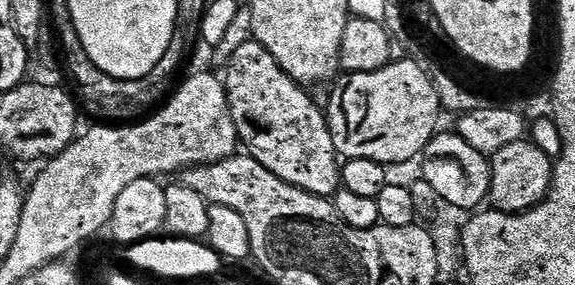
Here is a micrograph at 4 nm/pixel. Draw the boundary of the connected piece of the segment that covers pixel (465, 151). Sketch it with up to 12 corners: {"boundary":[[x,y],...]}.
{"boundary":[[436,133],[421,178],[466,213],[491,194],[490,158],[459,134]]}

